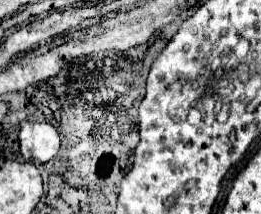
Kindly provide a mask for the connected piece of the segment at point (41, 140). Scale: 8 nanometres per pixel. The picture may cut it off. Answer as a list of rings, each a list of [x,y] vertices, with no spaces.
[[[22,123],[18,143],[24,161],[36,163],[48,163],[60,149],[58,131],[50,123]]]

